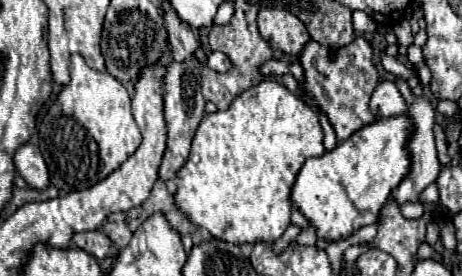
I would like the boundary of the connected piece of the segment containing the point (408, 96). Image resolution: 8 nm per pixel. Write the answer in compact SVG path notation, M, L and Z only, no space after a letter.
M397 79L395 81L401 95L405 97L409 109L407 109L407 115L413 123L413 135L409 139L409 153L411 153L411 173L399 183L399 187L393 191L393 199L403 205L403 203L417 203L419 201L419 195L421 191L433 183L437 177L439 177L439 171L441 171L441 165L439 165L439 159L437 159L437 149L435 149L435 137L433 137L433 123L435 123L435 113L433 113L433 107L429 105L429 101L425 97L415 97L411 93L411 89L407 87L405 79Z

